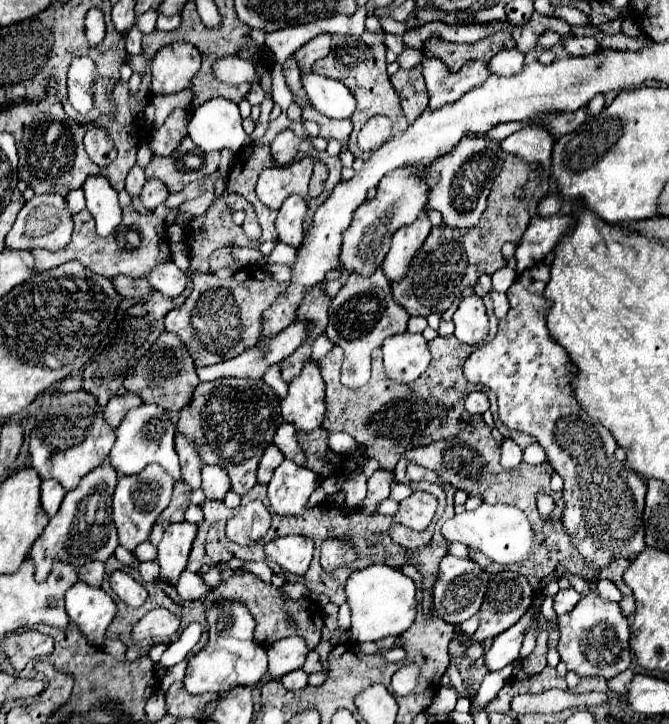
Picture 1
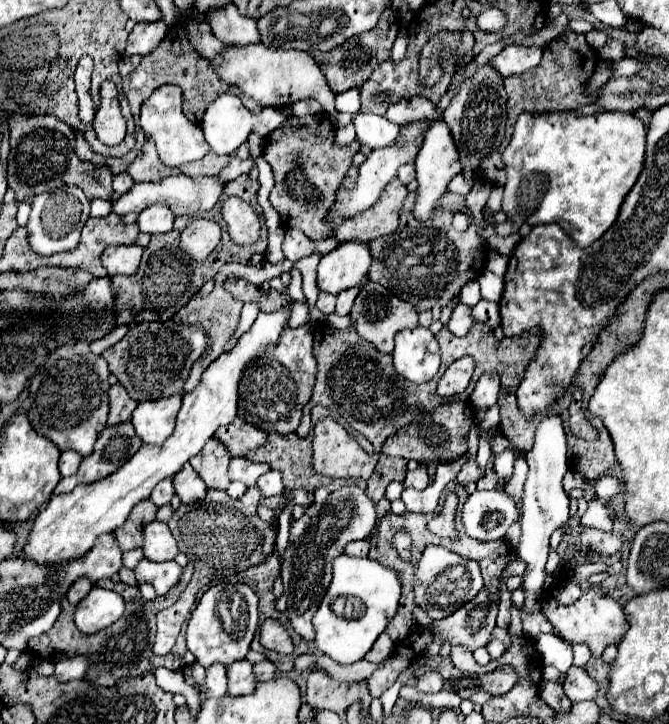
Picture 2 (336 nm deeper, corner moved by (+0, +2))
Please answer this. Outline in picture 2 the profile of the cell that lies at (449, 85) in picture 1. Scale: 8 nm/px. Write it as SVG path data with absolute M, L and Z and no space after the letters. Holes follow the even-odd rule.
M507 45L499 55L495 55L491 59L491 65L503 77L509 77L509 75L521 75L521 73L537 67L539 61L541 61L541 49L539 47Z

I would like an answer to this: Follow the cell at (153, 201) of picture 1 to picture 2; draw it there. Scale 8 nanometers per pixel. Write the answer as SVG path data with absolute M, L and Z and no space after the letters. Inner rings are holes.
M119 173L119 175L113 177L113 189L117 193L127 193L133 187L133 183L135 181L129 177L129 173Z

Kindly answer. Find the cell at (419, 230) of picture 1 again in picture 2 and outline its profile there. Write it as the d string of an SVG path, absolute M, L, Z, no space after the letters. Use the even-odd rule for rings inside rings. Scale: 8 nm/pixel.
M443 121L441 125L433 125L433 129L429 129L421 145L421 153L415 159L415 173L417 173L415 175L417 177L417 191L415 191L417 197L415 197L415 205L411 213L417 221L427 221L437 211L439 199L447 191L447 183L453 179L453 175L457 175L457 147L453 145L449 127Z

